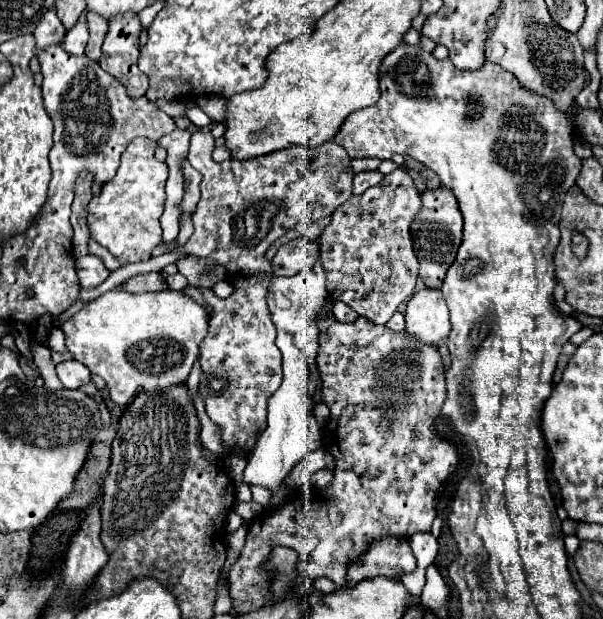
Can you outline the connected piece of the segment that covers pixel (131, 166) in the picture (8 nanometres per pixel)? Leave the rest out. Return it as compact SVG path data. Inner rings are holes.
M135 138L121 154L121 164L111 182L103 186L101 196L91 200L89 206L89 232L91 238L107 248L121 266L143 262L151 258L151 250L163 240L159 218L165 206L167 164L155 158L157 142L149 138Z

